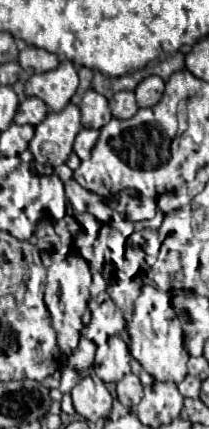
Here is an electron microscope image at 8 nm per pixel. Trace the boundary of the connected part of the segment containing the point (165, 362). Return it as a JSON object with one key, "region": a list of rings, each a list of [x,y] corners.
{"region":[[[143,286],[139,298],[135,300],[133,318],[129,322],[129,336],[131,336],[131,356],[141,362],[141,366],[155,378],[155,380],[171,380],[179,384],[187,376],[187,360],[189,352],[183,344],[183,330],[181,322],[175,316],[173,322],[173,306],[171,298],[165,292],[159,292],[155,286]]]}

